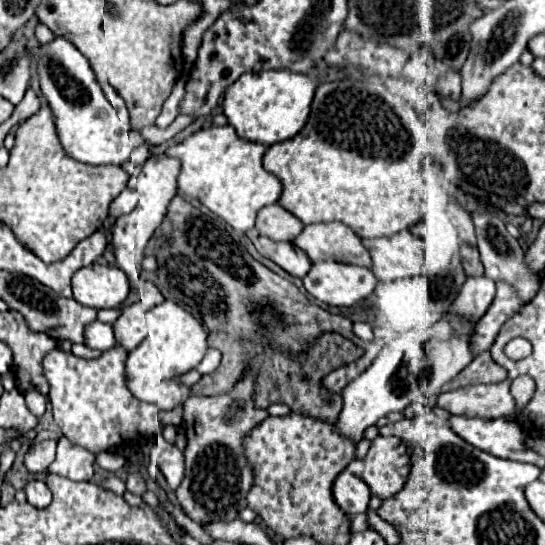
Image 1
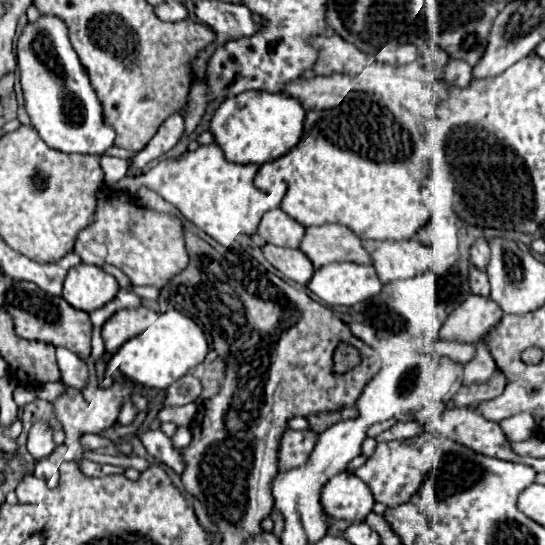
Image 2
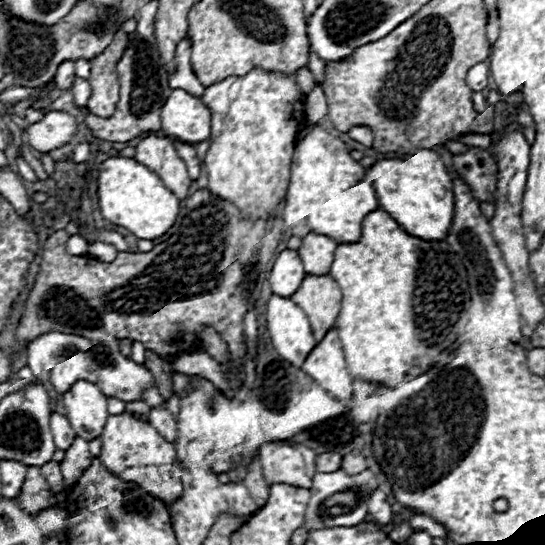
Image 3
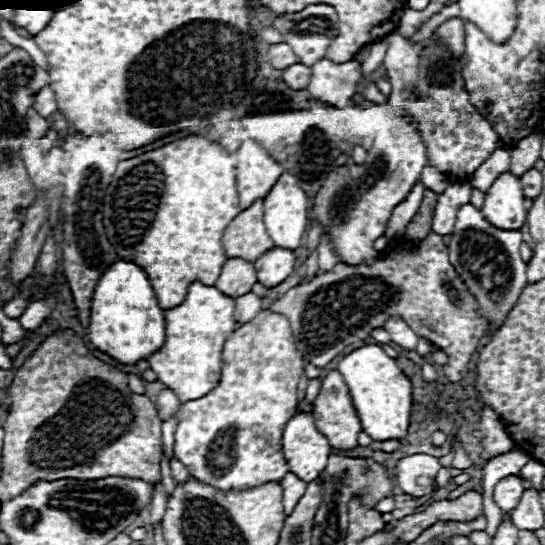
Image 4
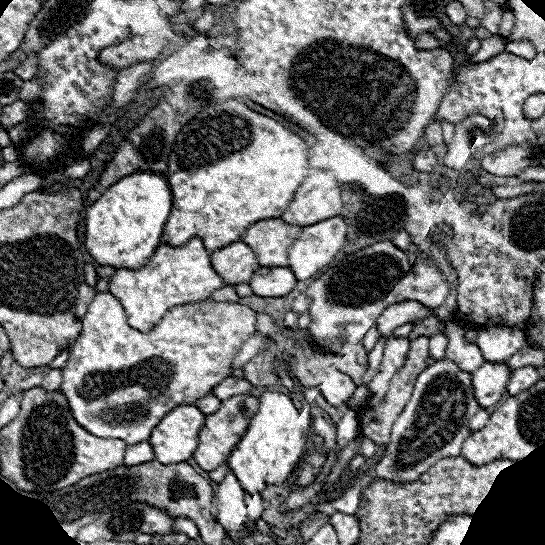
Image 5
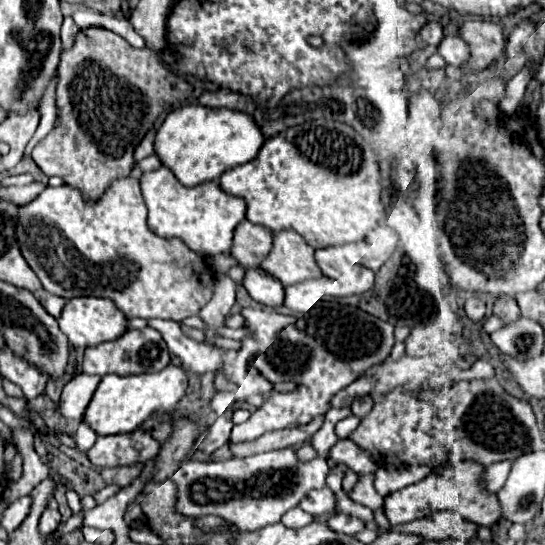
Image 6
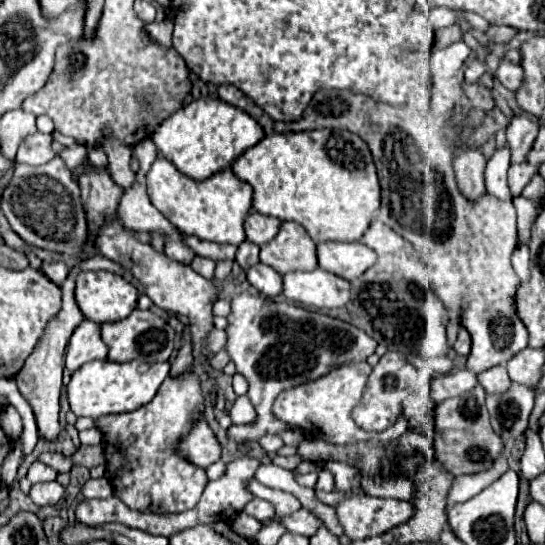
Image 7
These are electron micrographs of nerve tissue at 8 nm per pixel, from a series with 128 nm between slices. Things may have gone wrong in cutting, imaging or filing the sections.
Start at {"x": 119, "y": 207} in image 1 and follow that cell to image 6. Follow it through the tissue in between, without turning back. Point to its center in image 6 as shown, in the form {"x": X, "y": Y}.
{"x": 203, "y": 216}

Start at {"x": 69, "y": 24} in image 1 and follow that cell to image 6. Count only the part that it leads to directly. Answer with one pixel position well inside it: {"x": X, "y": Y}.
{"x": 108, "y": 95}

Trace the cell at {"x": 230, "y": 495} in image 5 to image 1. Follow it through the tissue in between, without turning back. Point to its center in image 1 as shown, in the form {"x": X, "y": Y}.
{"x": 43, "y": 453}

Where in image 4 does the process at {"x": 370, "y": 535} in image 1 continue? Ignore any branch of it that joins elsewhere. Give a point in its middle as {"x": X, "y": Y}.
{"x": 532, "y": 183}

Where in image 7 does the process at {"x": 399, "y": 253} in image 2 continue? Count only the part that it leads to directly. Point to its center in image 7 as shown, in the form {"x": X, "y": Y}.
{"x": 348, "y": 260}

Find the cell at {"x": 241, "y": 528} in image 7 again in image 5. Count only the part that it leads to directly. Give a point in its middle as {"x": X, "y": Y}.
{"x": 479, "y": 421}

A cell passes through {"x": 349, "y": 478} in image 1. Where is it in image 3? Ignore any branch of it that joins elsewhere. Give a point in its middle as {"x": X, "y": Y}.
{"x": 86, "y": 407}

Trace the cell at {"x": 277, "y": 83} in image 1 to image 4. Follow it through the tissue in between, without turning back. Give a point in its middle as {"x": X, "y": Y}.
{"x": 126, "y": 322}

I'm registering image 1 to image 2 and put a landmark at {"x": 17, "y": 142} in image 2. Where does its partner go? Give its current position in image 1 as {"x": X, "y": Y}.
{"x": 24, "y": 145}

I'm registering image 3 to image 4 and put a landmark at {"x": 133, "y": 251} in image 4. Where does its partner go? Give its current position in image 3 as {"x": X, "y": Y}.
{"x": 422, "y": 247}

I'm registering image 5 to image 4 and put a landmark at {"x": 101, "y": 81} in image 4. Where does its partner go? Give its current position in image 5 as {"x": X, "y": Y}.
{"x": 270, "y": 23}

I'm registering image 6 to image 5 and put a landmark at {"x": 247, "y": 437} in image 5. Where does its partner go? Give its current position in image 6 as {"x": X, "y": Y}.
{"x": 134, "y": 371}

